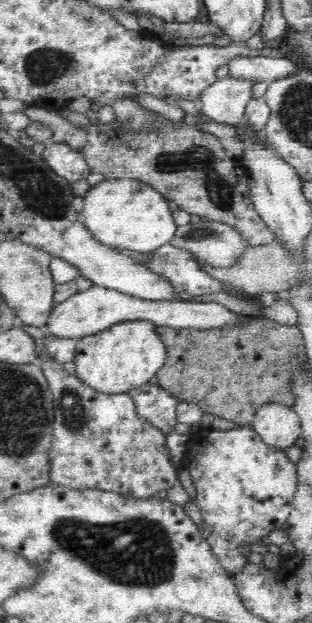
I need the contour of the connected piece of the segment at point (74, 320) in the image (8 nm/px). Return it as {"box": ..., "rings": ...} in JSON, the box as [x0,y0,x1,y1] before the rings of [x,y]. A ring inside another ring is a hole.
{"box":[46,285,240,339],"rings":[[[93,285],[83,292],[76,293],[59,303],[52,309],[49,323],[46,327],[49,334],[66,339],[81,339],[94,335],[112,327],[117,323],[145,321],[158,327],[173,327],[176,329],[207,330],[224,325],[239,324],[240,315],[221,305],[221,303],[194,303],[188,298],[180,298],[172,301],[145,300],[136,295],[127,295],[123,291]]]}

